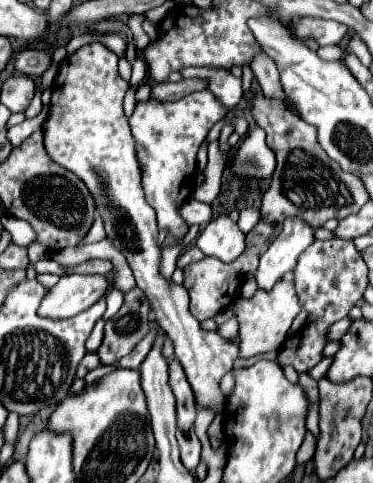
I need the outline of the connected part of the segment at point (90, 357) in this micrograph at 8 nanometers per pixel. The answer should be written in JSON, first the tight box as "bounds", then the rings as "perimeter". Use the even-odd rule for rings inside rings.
{"bounds":[76,353,100,379],"perimeter":[[[86,353],[84,359],[80,361],[80,367],[78,367],[78,373],[76,373],[76,375],[82,379],[82,377],[86,377],[88,371],[96,369],[98,365],[100,365],[100,357],[98,357],[96,353]]]}

